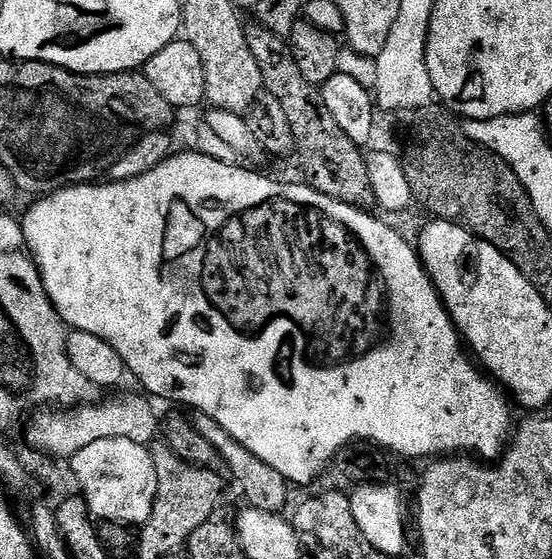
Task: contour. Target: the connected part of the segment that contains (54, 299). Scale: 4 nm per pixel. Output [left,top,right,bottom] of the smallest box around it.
[21,151,513,486]

